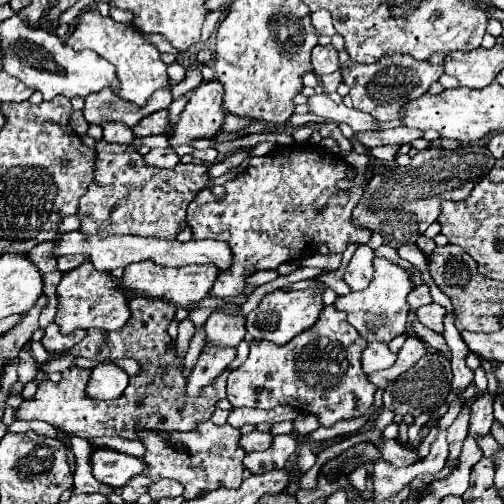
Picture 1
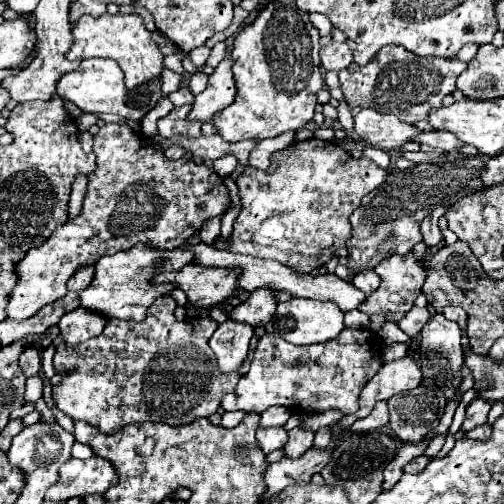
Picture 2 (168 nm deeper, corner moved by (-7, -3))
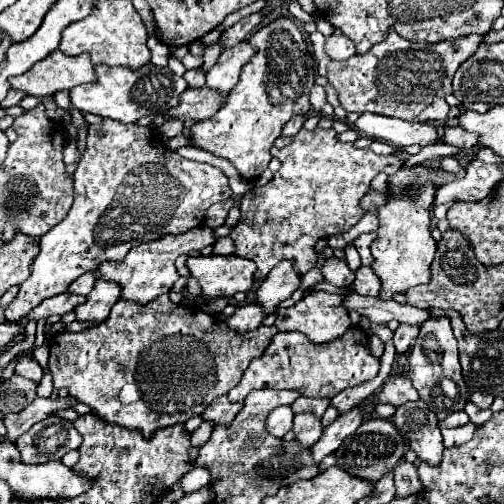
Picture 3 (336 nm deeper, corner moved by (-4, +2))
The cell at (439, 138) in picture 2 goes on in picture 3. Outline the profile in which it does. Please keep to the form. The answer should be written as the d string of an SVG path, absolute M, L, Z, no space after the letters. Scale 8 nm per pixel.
M447 126L445 128L445 134L443 134L443 140L447 144L457 146L457 148L463 148L463 150L469 150L469 148L473 148L473 146L479 144L479 136L465 132L461 126L455 126L455 128Z

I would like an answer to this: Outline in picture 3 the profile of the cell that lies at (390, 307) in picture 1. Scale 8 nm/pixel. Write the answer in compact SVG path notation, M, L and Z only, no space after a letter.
M421 162L411 168L399 168L399 172L387 178L389 200L379 210L381 226L377 230L377 240L371 244L371 254L375 256L371 268L381 278L383 300L391 300L395 292L405 292L411 286L429 282L429 266L437 248L431 236L431 210L437 190L431 170L427 162Z

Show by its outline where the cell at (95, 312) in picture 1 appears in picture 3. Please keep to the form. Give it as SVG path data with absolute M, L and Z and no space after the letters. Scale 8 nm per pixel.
M197 226L197 228L191 228L189 232L177 234L177 236L167 234L163 238L145 242L145 244L129 250L129 254L125 256L123 262L101 264L97 274L105 280L117 282L123 288L121 296L125 300L135 300L139 304L147 304L147 302L153 302L157 296L167 294L175 286L175 282L179 280L179 272L175 268L175 260L179 254L187 254L191 250L201 250L205 246L215 244L215 240L217 240L217 236L215 236L213 228L209 228L209 226Z

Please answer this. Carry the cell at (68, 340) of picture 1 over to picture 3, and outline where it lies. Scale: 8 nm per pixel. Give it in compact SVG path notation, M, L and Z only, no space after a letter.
M95 280L93 290L87 296L87 302L81 304L79 308L75 308L77 312L77 320L107 320L113 304L121 300L121 286L113 284L109 280Z

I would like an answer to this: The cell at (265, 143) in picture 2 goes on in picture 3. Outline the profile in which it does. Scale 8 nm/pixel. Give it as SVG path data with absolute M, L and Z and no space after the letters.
M293 116L287 124L285 124L285 128L283 128L283 136L293 136L293 134L297 134L301 128L303 128L303 122L307 120L307 116Z

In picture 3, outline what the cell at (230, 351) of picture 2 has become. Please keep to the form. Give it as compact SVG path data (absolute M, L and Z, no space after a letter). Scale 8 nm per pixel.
M253 302L237 308L237 312L227 320L227 326L235 328L237 332L247 332L253 328L259 328L265 318L267 318L267 312Z

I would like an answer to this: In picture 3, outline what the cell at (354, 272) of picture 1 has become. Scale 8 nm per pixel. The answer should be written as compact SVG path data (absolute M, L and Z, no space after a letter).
M361 266L357 270L357 274L355 274L355 292L361 294L361 296L379 296L381 280L369 266Z

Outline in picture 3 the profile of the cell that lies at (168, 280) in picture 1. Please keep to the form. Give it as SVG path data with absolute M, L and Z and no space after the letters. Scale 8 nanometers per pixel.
M197 256L187 258L187 268L193 278L201 282L207 298L231 296L235 292L249 292L253 288L255 264L237 256Z

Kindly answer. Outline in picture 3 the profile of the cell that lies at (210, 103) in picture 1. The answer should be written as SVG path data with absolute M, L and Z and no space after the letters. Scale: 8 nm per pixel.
M245 40L237 46L225 48L217 60L217 64L207 72L207 86L219 90L223 96L231 92L233 86L237 86L243 64L255 54L253 46Z

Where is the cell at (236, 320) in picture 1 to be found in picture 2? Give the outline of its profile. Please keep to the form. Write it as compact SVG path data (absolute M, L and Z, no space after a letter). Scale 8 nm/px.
M262 287L262 289L256 289L250 295L250 299L246 299L242 305L234 307L228 313L228 319L236 323L246 323L252 327L264 327L272 319L274 313L276 313L274 289Z

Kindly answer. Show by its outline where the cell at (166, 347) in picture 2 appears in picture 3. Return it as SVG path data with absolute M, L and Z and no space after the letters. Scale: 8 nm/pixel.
M165 294L165 296L159 296L157 300L153 300L153 304L133 304L133 300L119 300L111 309L109 320L105 320L97 328L89 328L81 334L83 334L83 338L75 332L61 330L59 334L53 336L53 340L50 342L48 368L53 378L54 387L67 388L69 396L73 396L73 398L81 400L83 404L91 406L91 410L97 416L101 416L105 422L119 424L119 426L125 426L125 428L135 428L135 430L143 432L145 436L151 436L157 428L167 428L167 426L173 426L173 424L185 424L191 416L197 416L201 412L201 408L207 408L215 398L219 398L219 396L227 394L231 388L235 388L237 382L241 380L245 368L249 366L249 362L265 352L265 348L269 346L269 340L277 334L277 328L275 326L259 326L255 330L245 332L245 336L237 336L237 332L231 330L223 320L219 322L219 318L213 318L213 316L209 316L209 314L197 310L197 308L185 308L185 306L173 304L169 300L169 296Z

